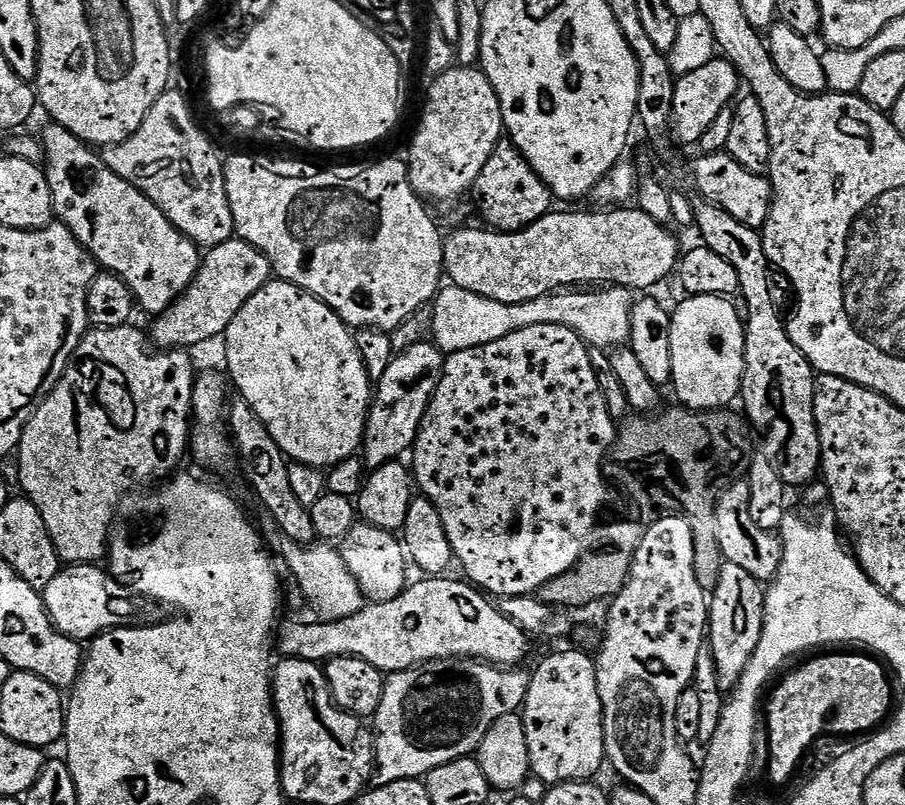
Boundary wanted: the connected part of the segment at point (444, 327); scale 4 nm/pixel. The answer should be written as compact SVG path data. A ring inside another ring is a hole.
M444 286L430 305L433 310L430 336L441 352L451 354L498 342L498 338L506 338L514 330L526 330L526 326L566 326L592 348L615 350L629 343L633 303L629 289L613 286L603 290L560 290L520 305L503 305L470 290Z

